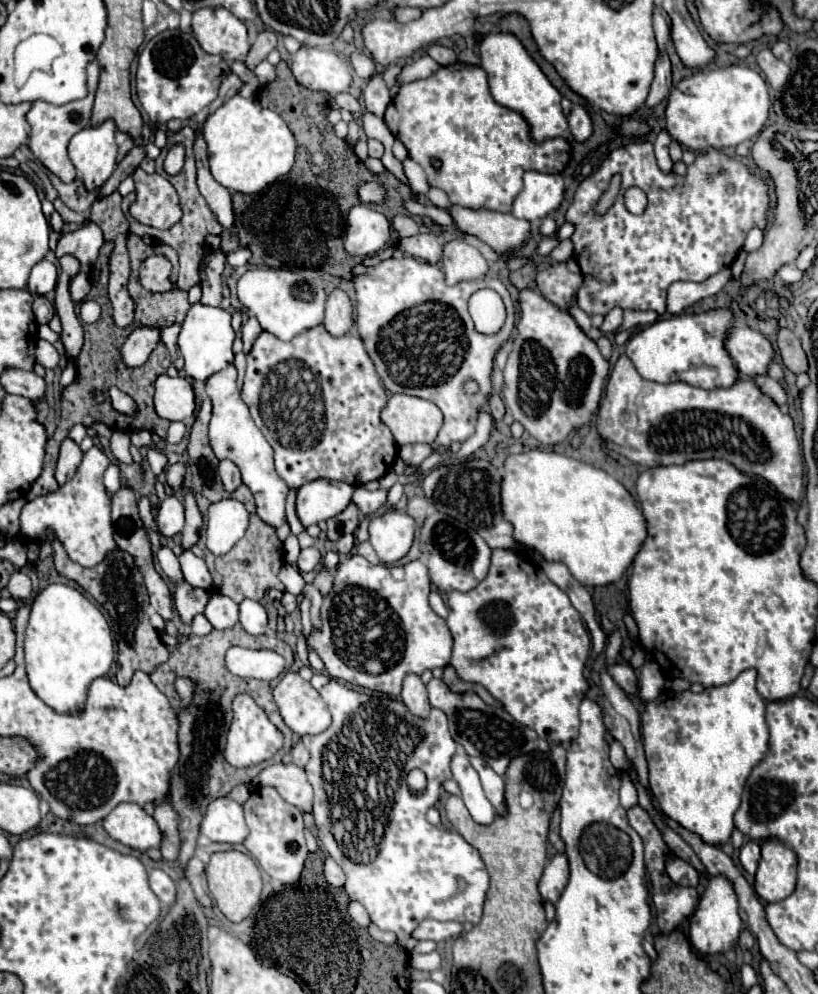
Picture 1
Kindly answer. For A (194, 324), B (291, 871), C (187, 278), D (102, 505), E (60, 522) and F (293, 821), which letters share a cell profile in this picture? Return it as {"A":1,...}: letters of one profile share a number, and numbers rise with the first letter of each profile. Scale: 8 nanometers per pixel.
{"A":1,"B":2,"C":3,"D":4,"E":4,"F":2}

